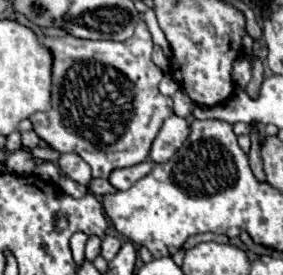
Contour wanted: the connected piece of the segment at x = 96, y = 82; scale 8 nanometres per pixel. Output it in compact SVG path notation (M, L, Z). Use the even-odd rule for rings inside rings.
M144 20L138 22L132 38L124 42L114 40L82 40L70 34L44 36L42 46L50 50L52 62L52 108L30 116L34 132L54 150L78 152L92 168L94 178L108 178L116 168L128 168L148 158L150 146L162 122L172 114L172 98L160 94L158 84L162 70L152 62L152 36Z

